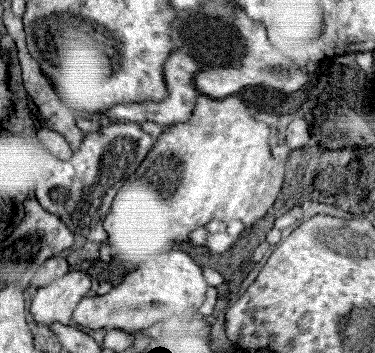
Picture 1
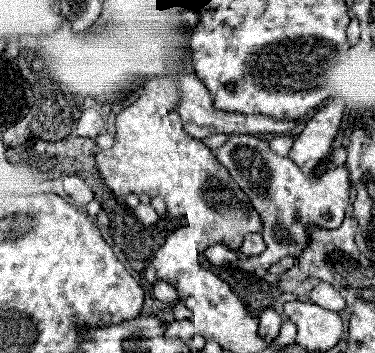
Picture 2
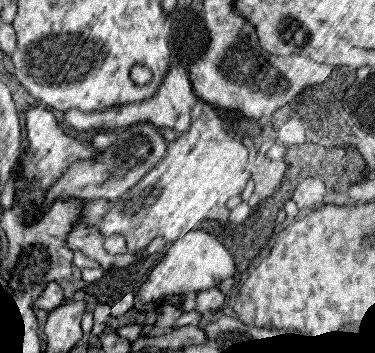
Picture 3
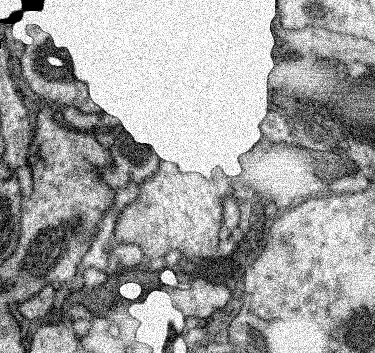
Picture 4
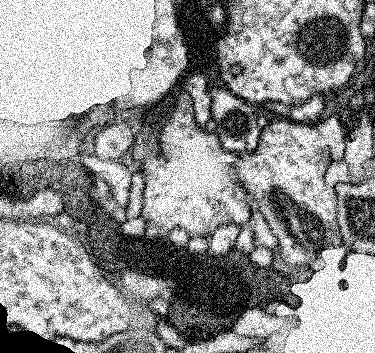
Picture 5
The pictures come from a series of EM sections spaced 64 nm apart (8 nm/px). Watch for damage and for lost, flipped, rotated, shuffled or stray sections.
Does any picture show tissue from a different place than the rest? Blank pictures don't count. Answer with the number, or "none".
none

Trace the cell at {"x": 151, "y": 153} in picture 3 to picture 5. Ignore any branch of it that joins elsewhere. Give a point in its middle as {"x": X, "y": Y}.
{"x": 236, "y": 123}

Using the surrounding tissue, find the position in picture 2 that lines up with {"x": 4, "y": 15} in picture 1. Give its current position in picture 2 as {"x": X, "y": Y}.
{"x": 366, "y": 39}

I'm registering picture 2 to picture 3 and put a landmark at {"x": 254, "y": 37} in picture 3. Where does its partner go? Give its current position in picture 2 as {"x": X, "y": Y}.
{"x": 102, "y": 7}

